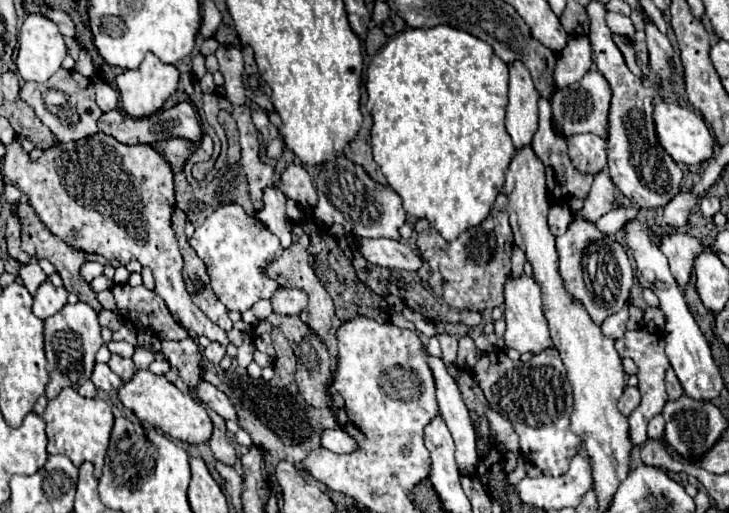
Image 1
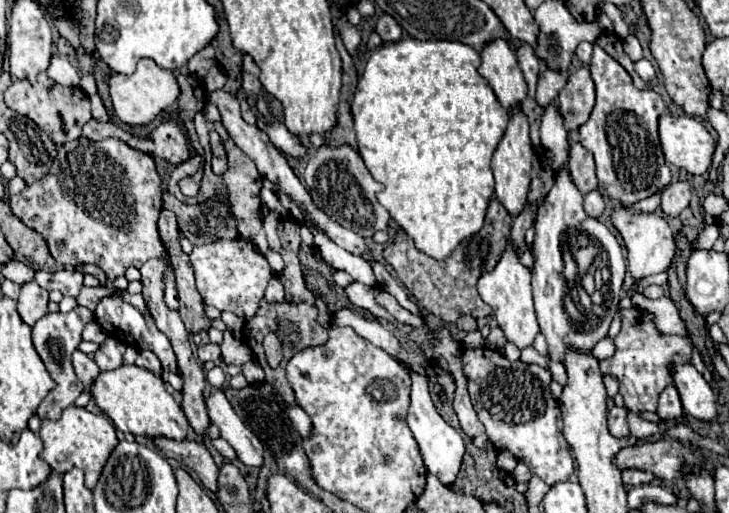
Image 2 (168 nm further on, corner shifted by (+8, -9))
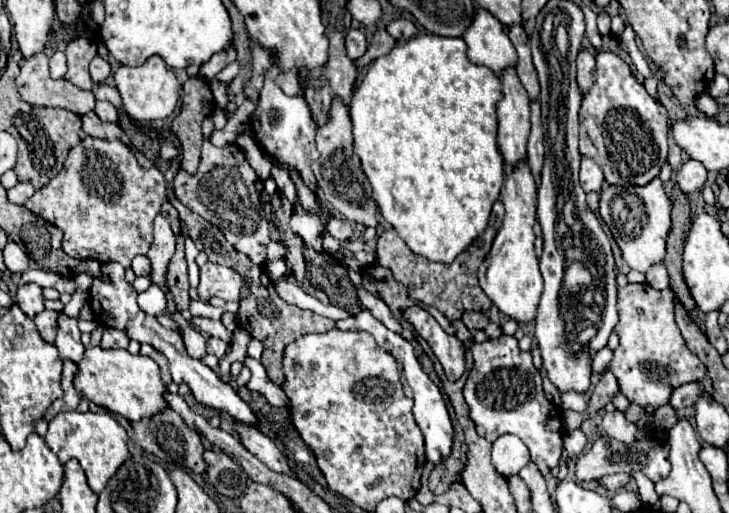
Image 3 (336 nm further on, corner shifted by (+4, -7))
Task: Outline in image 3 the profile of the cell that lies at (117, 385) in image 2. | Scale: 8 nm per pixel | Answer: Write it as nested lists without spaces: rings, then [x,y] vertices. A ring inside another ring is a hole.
[[[87,347],[83,363],[77,365],[79,375],[75,377],[75,389],[99,407],[109,409],[127,421],[149,419],[169,407],[165,401],[167,387],[161,381],[159,365],[151,357],[131,355],[125,349],[107,351],[101,347]]]

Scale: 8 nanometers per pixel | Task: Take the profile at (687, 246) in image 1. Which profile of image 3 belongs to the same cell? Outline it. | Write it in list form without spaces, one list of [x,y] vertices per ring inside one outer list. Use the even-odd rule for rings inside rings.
[[[659,177],[647,187],[605,187],[605,191],[601,191],[599,215],[609,225],[617,245],[621,247],[623,259],[631,269],[647,273],[653,265],[663,263],[665,237],[671,231],[671,203]]]

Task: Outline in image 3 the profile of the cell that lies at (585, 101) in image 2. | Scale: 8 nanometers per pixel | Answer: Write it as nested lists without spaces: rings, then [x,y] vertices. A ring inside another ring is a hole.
[[[581,49],[577,55],[577,83],[581,93],[587,93],[595,81],[595,55]]]

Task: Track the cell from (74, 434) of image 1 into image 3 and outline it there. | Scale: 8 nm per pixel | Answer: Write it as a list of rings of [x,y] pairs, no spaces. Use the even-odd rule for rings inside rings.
[[[69,411],[69,413],[59,413],[55,419],[49,421],[49,431],[45,435],[47,447],[59,457],[59,461],[65,465],[69,459],[77,459],[87,473],[89,487],[95,493],[101,493],[105,483],[115,475],[119,465],[127,459],[127,431],[105,411],[101,413],[79,413],[79,411]]]

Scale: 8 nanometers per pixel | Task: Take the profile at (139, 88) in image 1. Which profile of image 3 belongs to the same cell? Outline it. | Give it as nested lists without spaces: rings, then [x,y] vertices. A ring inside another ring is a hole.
[[[159,55],[149,57],[139,67],[123,67],[121,65],[115,71],[115,85],[117,85],[117,91],[121,93],[123,107],[125,107],[127,115],[135,121],[145,121],[145,123],[169,117],[177,107],[179,89],[181,89],[173,69],[169,69]]]

